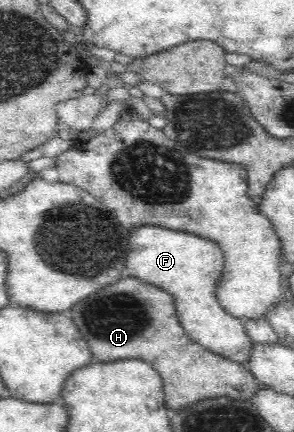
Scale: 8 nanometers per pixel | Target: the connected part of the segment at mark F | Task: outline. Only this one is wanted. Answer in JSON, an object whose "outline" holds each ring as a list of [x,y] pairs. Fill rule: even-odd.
{"outline":[[[140,227],[131,230],[129,237],[130,252],[125,262],[128,276],[172,293],[178,320],[196,344],[246,366],[251,360],[253,340],[239,319],[230,316],[217,299],[225,265],[222,249],[216,243],[200,240],[198,236],[168,232],[164,228]]]}

